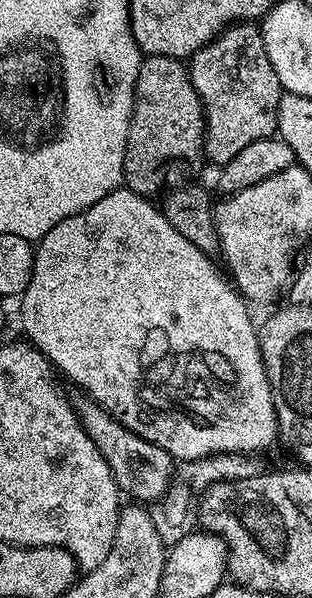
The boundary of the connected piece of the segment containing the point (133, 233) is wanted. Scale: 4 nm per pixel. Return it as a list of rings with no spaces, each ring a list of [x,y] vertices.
[[[122,185],[118,190],[106,193],[102,201],[94,201],[90,209],[74,217],[66,217],[66,221],[58,221],[58,225],[54,225],[54,229],[50,229],[50,233],[46,233],[35,244],[34,273],[30,277],[30,285],[26,285],[24,294],[18,299],[20,319],[28,334],[25,335],[27,342],[37,347],[63,378],[65,375],[70,382],[77,383],[87,398],[105,407],[118,422],[126,425],[126,429],[138,433],[138,437],[166,449],[173,460],[191,461],[211,455],[248,455],[252,451],[264,451],[278,443],[276,406],[274,388],[268,382],[262,361],[258,327],[255,322],[252,324],[252,315],[248,312],[249,304],[225,278],[221,268],[216,268],[208,260],[211,259],[209,252],[198,249],[198,245],[190,245],[190,241],[186,241],[186,237],[182,237],[182,233],[178,233],[170,221],[166,221],[163,210],[152,202],[151,198],[134,193],[128,186]]]

